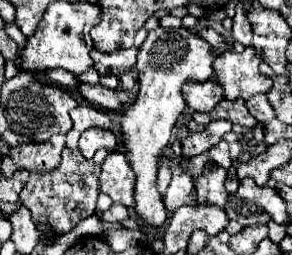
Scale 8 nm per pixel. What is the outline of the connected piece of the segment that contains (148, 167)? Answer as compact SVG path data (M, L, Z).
M156 28L152 32L148 32L146 42L142 44L140 52L138 52L138 60L136 60L136 70L138 70L138 96L136 100L126 106L122 110L122 150L136 174L136 182L134 182L134 212L136 216L150 228L162 228L168 220L168 210L164 208L162 202L162 194L156 188L156 174L158 174L158 166L160 160L164 156L164 150L168 146L170 134L174 130L174 124L178 120L178 116L184 110L184 96L182 96L182 86L184 82L192 80L192 82L206 82L214 76L214 54L210 52L210 44L206 40L202 40L200 36L196 36L194 32L190 32L188 28Z

